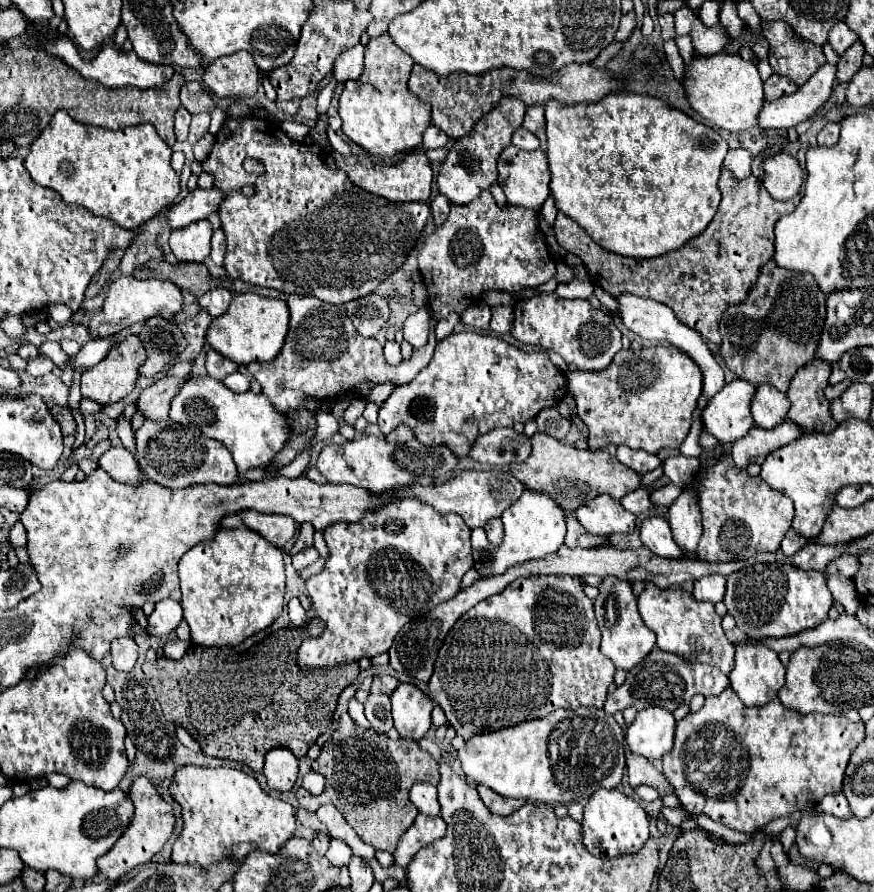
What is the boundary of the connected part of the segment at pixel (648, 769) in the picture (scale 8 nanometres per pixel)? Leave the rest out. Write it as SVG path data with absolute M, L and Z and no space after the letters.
M628 751L626 753L626 767L628 767L628 777L630 777L632 789L638 787L638 783L646 783L646 785L652 785L654 789L658 789L660 795L674 793L674 789L666 781L666 777L658 769L654 769L654 765L648 759L640 759L638 755Z

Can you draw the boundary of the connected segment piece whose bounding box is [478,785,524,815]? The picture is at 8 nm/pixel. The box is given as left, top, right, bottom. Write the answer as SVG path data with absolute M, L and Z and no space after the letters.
M478 785L478 793L480 793L480 799L484 801L484 805L490 811L498 813L498 815L510 815L512 811L516 811L524 803L524 799L506 799L506 797L500 797L496 791L492 791L492 789L484 787L484 785Z

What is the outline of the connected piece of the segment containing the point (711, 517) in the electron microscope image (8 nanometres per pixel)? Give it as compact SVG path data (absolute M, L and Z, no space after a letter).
M728 451L714 467L704 473L704 477L700 479L698 495L704 525L702 539L696 551L700 561L746 561L756 553L774 553L780 549L780 541L790 529L794 515L792 499L772 489L764 479L748 475L746 469L738 469Z

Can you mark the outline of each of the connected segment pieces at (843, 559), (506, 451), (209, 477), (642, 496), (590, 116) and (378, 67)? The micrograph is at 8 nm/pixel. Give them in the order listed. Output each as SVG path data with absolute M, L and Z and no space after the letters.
M848 553L832 559L826 565L826 569L824 569L826 575L828 573L834 573L834 575L854 575L854 571L858 571L858 557L848 555Z
M494 429L486 435L476 437L468 457L490 465L520 463L530 455L530 437L518 435L512 429Z
M144 419L142 427L134 433L136 439L136 463L140 471L146 471L146 477L156 481L158 485L170 489L184 489L192 483L218 483L218 485L232 485L238 481L238 469L230 451L202 435L198 429L188 429L172 419L154 421Z
M636 489L630 495L624 495L624 499L620 499L620 505L634 515L652 511L652 501L650 501L650 495L646 489Z
M614 91L598 103L562 107L546 103L548 163L556 207L572 217L606 251L648 259L676 251L700 235L720 205L718 179L728 143L710 127L694 121L664 101L630 91Z
M382 33L380 37L370 39L366 45L366 65L360 79L344 83L344 89L340 93L340 111L338 111L342 117L342 133L372 155L390 159L398 153L408 153L422 145L422 133L430 125L430 105L418 99L408 89L408 77L410 77L412 65L414 65L414 59L410 59L410 55L398 49L388 33Z

